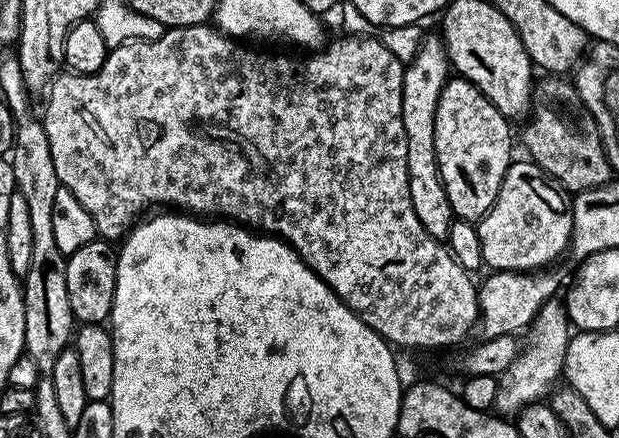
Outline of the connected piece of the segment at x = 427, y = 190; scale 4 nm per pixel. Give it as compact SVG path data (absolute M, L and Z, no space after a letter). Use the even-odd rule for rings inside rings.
M429 33L422 39L419 50L403 71L403 91L401 92L401 120L405 124L407 141L407 171L409 172L409 200L413 200L413 212L421 220L421 228L429 236L446 239L450 232L453 215L449 196L443 187L437 164L435 147L435 113L441 92L449 77L447 50L438 33Z

